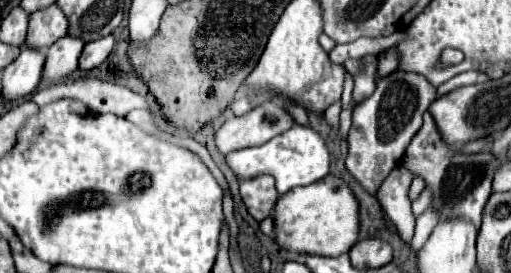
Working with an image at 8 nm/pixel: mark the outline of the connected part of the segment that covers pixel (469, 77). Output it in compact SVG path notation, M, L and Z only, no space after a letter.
M463 72L463 74L447 80L445 84L441 84L441 86L437 88L437 98L445 96L447 92L451 92L451 90L455 90L455 88L469 86L469 84L479 84L479 82L487 82L487 80L489 80L489 78L487 78L485 74L481 74L481 72Z

